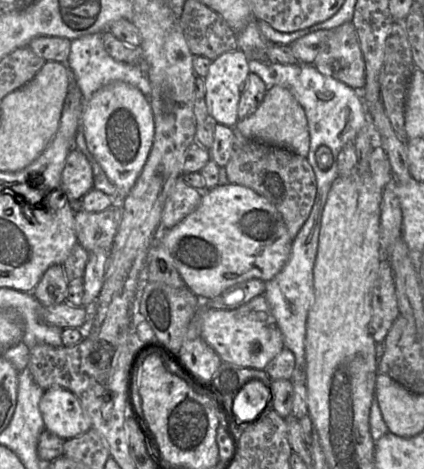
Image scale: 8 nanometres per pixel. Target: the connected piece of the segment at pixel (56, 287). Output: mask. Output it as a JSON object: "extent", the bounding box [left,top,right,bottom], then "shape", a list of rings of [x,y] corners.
{"extent":[32,265,68,307],"shape":[[[52,265],[43,274],[39,283],[32,291],[32,295],[43,307],[54,306],[65,302],[68,283],[63,265]]]}

